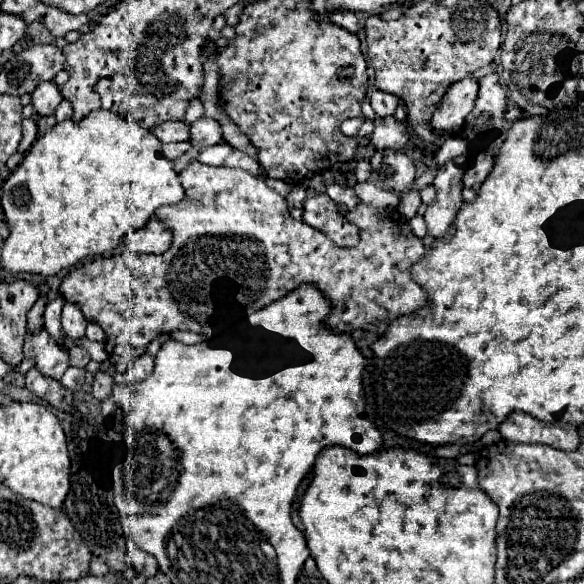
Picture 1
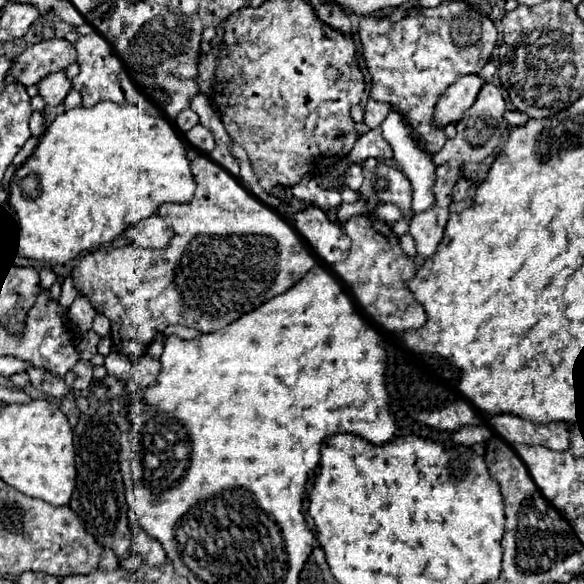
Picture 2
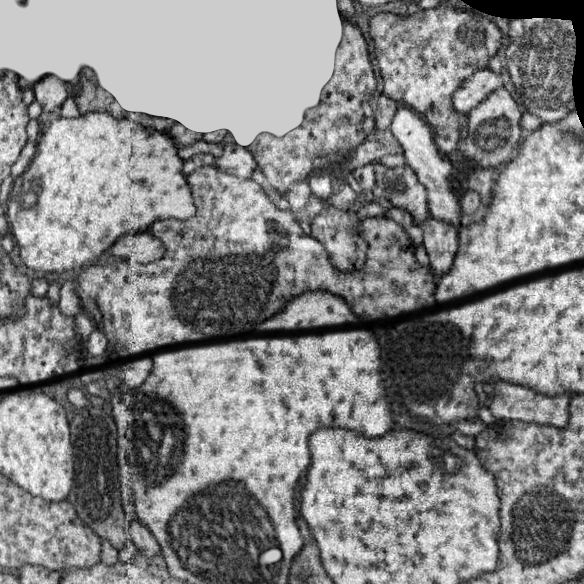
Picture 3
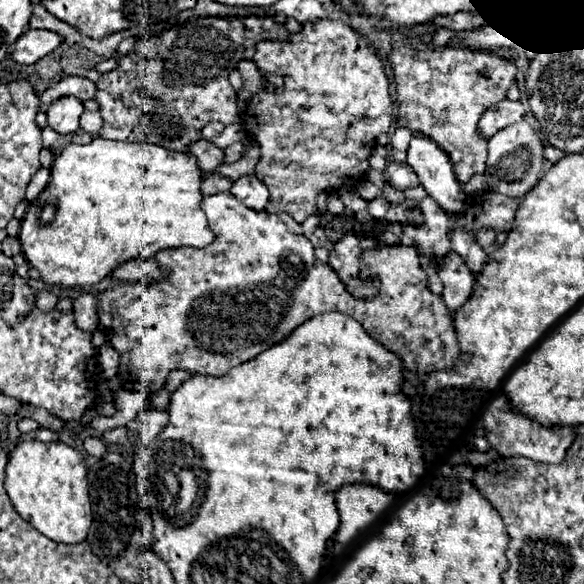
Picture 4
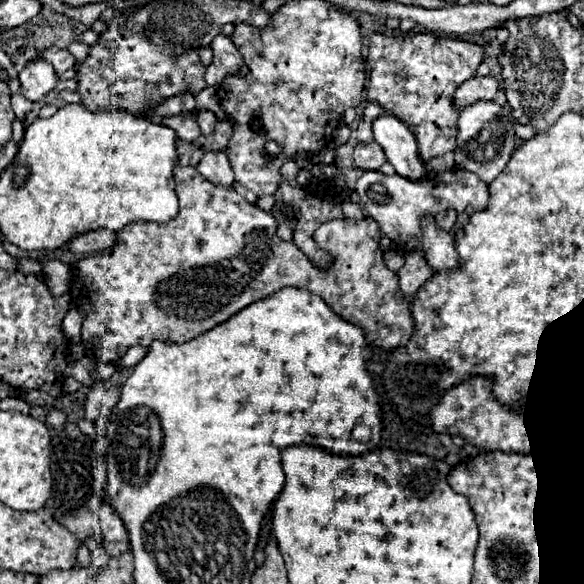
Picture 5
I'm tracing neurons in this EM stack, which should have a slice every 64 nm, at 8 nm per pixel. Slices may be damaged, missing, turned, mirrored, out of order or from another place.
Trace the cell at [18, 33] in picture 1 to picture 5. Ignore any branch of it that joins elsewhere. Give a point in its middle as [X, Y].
[13, 10]

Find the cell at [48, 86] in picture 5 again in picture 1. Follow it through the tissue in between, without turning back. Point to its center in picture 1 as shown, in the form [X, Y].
[46, 100]

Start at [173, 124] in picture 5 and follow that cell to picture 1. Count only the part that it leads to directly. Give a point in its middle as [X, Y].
[170, 132]

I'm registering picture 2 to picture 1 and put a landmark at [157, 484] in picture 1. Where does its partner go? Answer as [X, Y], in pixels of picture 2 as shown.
[164, 478]

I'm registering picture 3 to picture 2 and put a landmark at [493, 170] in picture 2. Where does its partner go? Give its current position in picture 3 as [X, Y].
[503, 176]

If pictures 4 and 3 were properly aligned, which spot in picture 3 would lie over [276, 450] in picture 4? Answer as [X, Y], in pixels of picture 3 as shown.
[254, 394]

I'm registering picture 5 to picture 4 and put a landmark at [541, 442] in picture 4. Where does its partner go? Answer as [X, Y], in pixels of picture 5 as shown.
[512, 438]

